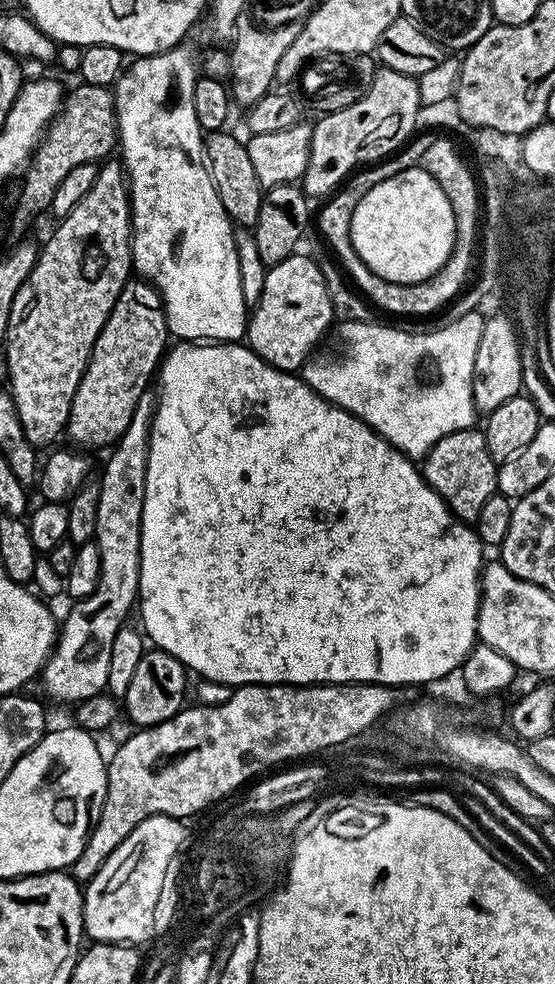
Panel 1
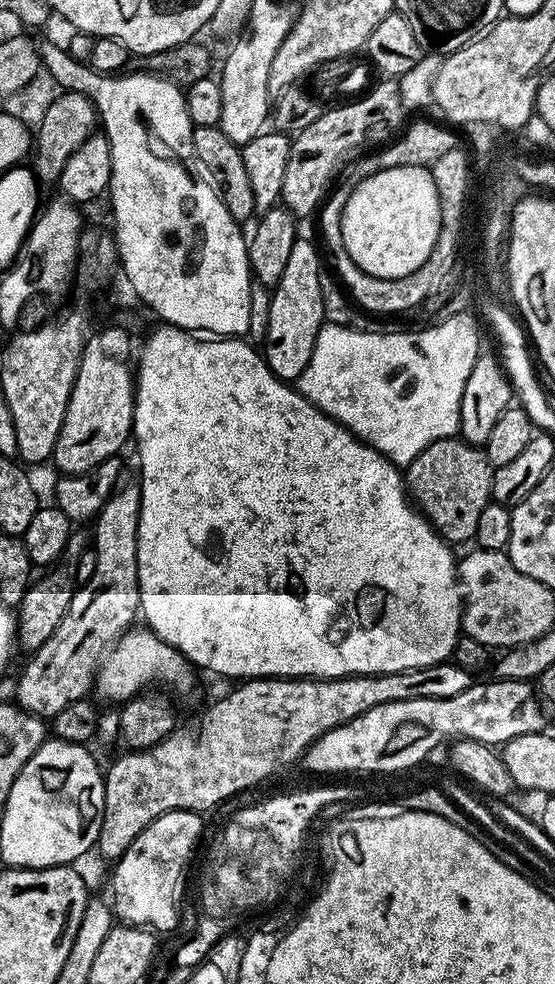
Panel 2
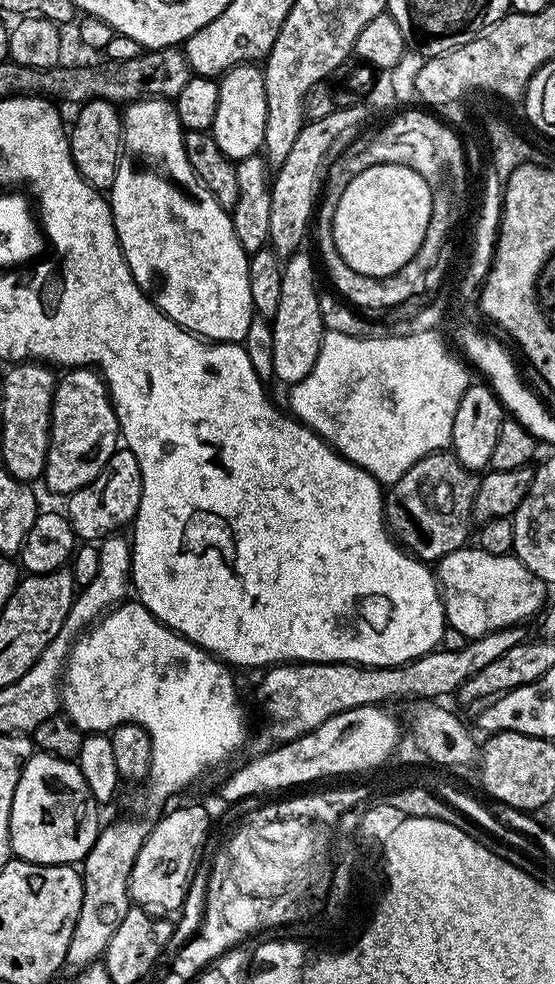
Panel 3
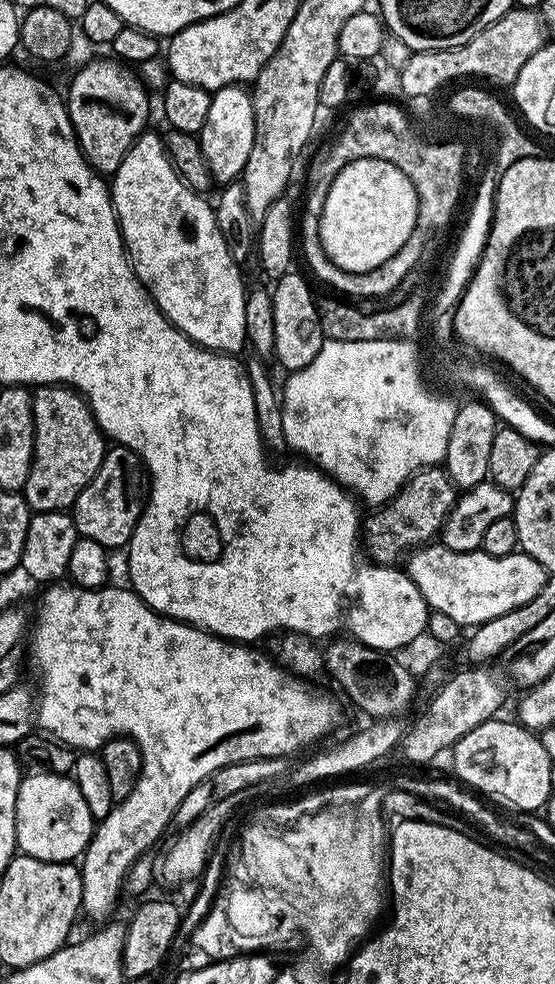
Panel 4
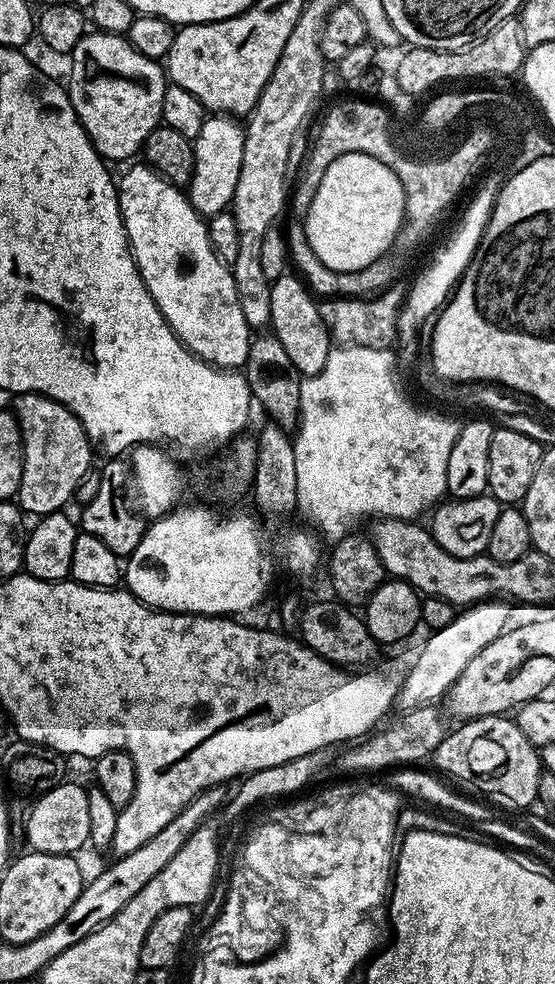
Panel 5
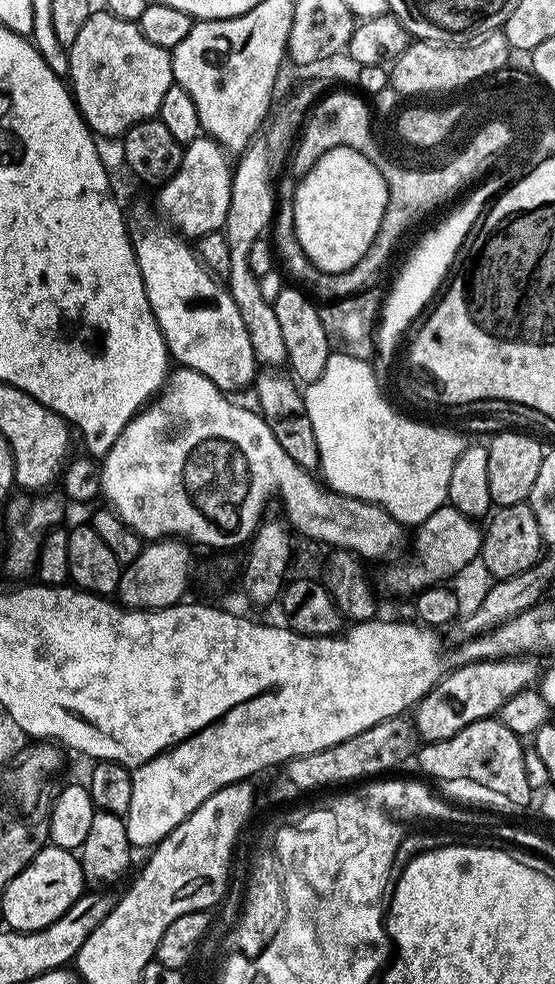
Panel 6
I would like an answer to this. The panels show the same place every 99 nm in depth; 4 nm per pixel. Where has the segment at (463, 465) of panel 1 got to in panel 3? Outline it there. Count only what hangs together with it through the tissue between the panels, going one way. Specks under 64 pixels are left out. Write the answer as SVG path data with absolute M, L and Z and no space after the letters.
M451 450L443 452L431 452L426 454L398 482L394 482L387 489L384 498L384 523L388 526L388 531L401 545L408 546L412 540L411 555L418 560L425 562L439 562L446 554L454 554L454 550L465 547L469 543L468 531L473 531L474 521L472 518L472 507L474 498L478 494L480 485L477 473L471 472Z

